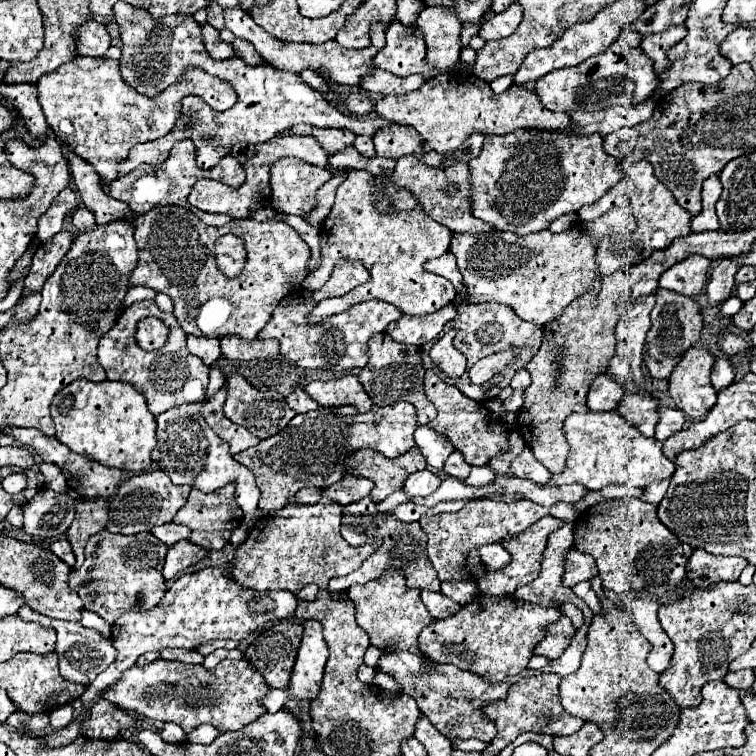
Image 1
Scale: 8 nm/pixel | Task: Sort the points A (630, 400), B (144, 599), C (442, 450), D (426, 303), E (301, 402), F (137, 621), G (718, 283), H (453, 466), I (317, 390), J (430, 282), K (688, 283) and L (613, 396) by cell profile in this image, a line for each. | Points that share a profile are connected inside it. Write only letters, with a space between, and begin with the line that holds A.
A
B
C
D J
E
F
G
H
I
K
L

